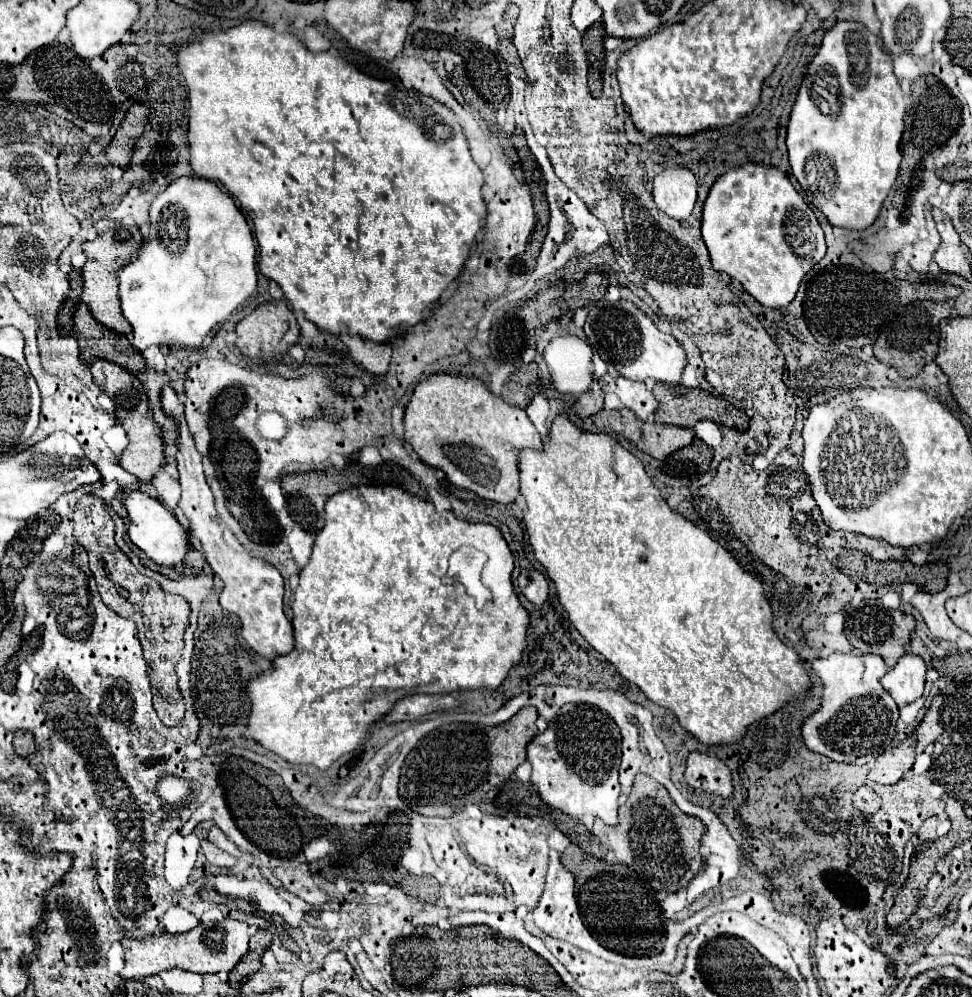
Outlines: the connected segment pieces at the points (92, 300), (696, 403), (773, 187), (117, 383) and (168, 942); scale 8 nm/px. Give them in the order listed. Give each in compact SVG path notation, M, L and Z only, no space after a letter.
M120 227L108 233L98 235L94 241L86 241L82 243L82 251L86 253L88 261L84 265L84 289L80 295L80 301L88 305L92 317L102 323L104 327L108 327L110 331L118 333L118 335L130 335L130 323L124 319L122 311L120 311L120 297L118 297L118 271L130 263L132 259L136 259L138 249L142 247L142 235L138 231L138 227Z
M654 385L652 389L654 397L658 399L658 411L654 415L656 423L666 423L666 425L678 425L678 427L694 427L698 421L708 419L708 421L716 421L720 425L732 427L732 429L740 429L746 431L748 427L748 415L740 409L736 409L732 403L718 399L702 389L688 389L682 385Z
M754 163L732 169L714 183L704 203L702 239L714 271L740 281L762 307L770 309L788 307L804 275L826 255L824 231L790 179L776 167Z
M98 359L92 363L92 379L98 387L104 389L104 393L116 401L116 409L114 409L114 415L116 415L116 421L118 425L122 425L126 429L126 435L128 435L128 447L122 451L122 455L118 457L118 465L136 475L140 481L148 483L154 473L160 469L160 465L164 465L164 443L160 439L160 429L158 425L148 419L148 399L146 399L146 393L144 393L144 387L142 383L132 375L128 373L126 369L110 363L110 361L104 361L104 359Z
M224 919L222 923L200 923L192 931L182 935L154 935L144 941L124 939L124 969L120 971L122 979L142 979L148 975L156 975L164 969L184 969L192 973L230 973L236 963L248 951L248 925L244 921Z

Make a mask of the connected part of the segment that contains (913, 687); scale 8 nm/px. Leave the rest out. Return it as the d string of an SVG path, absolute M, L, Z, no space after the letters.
M904 655L894 669L882 677L882 687L892 695L898 707L914 703L922 697L926 677L926 663L918 655Z

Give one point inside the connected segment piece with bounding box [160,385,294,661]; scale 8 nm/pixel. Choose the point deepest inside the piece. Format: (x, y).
(253, 589)

